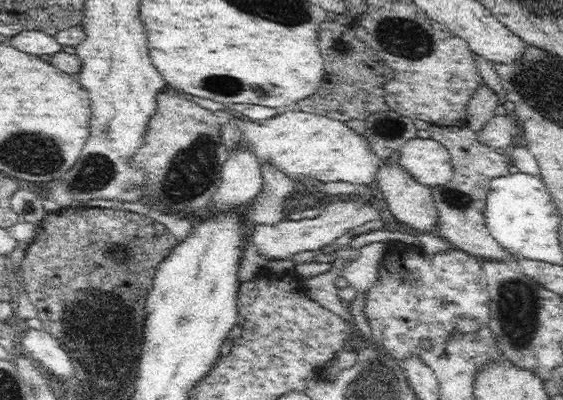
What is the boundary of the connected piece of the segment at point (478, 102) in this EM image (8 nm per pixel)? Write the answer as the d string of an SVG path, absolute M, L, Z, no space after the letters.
M487 85L479 88L479 92L467 108L465 126L475 132L481 132L495 116L495 110L499 106L497 100L498 95Z

